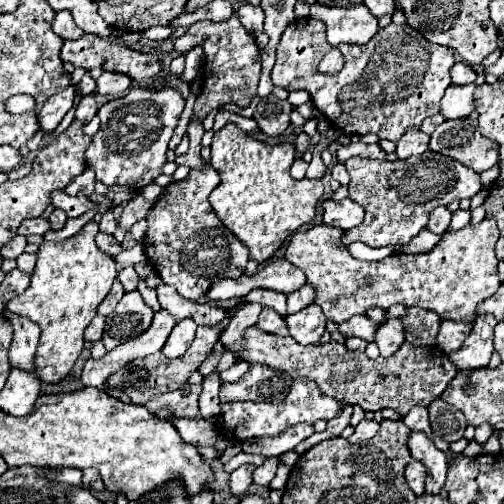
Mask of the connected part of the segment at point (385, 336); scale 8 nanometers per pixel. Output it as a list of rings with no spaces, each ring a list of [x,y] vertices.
[[[389,318],[375,330],[375,344],[379,346],[381,354],[387,358],[395,354],[395,350],[405,342],[403,324],[399,318]]]

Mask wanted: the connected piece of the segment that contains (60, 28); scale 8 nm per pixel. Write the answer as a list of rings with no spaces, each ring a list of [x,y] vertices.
[[[61,10],[61,12],[55,14],[55,20],[53,20],[51,28],[53,28],[55,34],[59,34],[59,36],[65,38],[65,40],[77,40],[77,38],[81,38],[81,36],[85,34],[85,32],[73,22],[71,12],[67,12],[67,10]]]

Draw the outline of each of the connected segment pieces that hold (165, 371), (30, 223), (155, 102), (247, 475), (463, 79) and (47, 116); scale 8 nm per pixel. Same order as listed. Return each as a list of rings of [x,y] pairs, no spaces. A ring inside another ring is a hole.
[[[197,326],[195,340],[181,358],[169,360],[161,352],[155,352],[153,356],[147,356],[147,358],[137,358],[133,362],[125,364],[125,368],[119,368],[117,372],[113,372],[113,376],[109,376],[105,384],[109,384],[109,388],[121,388],[131,398],[133,404],[143,406],[157,394],[165,394],[165,392],[173,392],[173,390],[181,388],[189,380],[189,376],[201,366],[201,362],[207,358],[207,354],[213,350],[213,344],[219,340],[219,334],[221,334],[221,328]]]
[[[29,218],[29,220],[23,220],[21,226],[19,226],[19,234],[23,236],[29,236],[29,234],[39,234],[43,236],[47,230],[49,230],[49,222],[45,218]]]
[[[167,82],[159,86],[153,84],[153,86],[131,88],[123,98],[103,104],[97,112],[97,116],[101,118],[101,128],[99,132],[95,132],[89,148],[85,150],[87,168],[95,170],[97,180],[107,186],[121,184],[139,190],[151,184],[161,174],[161,166],[167,162],[165,158],[167,144],[175,132],[183,108],[185,108],[185,98],[177,88],[169,86]],[[119,106],[127,106],[127,116],[125,116],[127,128],[117,132],[113,138],[103,138],[103,126],[109,124],[109,120],[115,116],[115,108]]]
[[[243,464],[243,466],[239,466],[237,470],[231,472],[231,476],[229,476],[229,492],[231,492],[231,496],[239,498],[249,490],[249,486],[253,484],[253,480],[251,480],[253,470],[255,470],[255,464]]]
[[[465,62],[453,64],[453,68],[449,70],[449,76],[451,76],[451,84],[461,84],[461,86],[463,84],[471,84],[477,78],[475,70],[469,64],[465,64]]]
[[[69,86],[47,100],[47,104],[37,112],[43,132],[51,132],[59,126],[63,116],[73,108],[73,98],[75,98],[75,86]]]

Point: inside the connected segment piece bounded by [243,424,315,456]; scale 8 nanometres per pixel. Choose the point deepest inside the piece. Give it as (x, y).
(290, 438)

